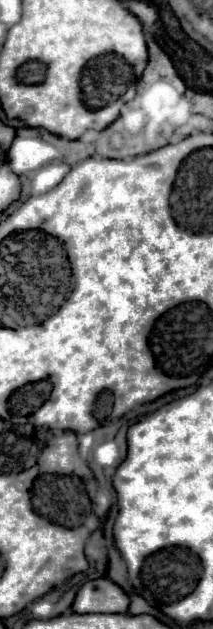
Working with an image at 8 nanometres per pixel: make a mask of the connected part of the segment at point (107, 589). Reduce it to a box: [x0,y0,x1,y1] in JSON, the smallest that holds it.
[72,579,128,613]

